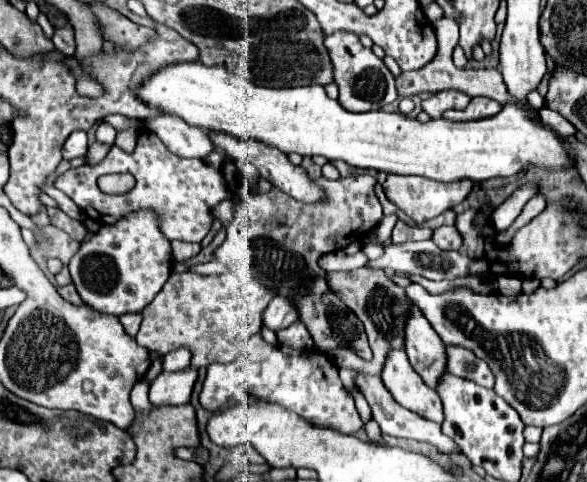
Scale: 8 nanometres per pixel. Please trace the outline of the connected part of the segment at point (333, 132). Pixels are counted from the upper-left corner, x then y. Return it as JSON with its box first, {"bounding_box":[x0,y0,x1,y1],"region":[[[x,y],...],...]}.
{"bounding_box":[135,60,571,182],"region":[[[199,60],[195,62],[177,62],[167,64],[153,72],[139,88],[135,88],[135,96],[159,110],[161,114],[177,116],[185,120],[189,126],[205,130],[205,132],[223,132],[243,142],[259,140],[267,146],[275,146],[281,152],[297,152],[301,156],[325,156],[327,160],[343,160],[355,168],[375,168],[387,174],[415,174],[425,176],[439,182],[453,182],[461,178],[469,178],[475,182],[483,182],[497,176],[513,176],[527,168],[529,164],[537,164],[543,168],[565,168],[571,158],[567,156],[563,142],[545,128],[535,116],[527,116],[523,108],[517,104],[507,104],[493,118],[473,120],[473,122],[451,122],[445,118],[429,120],[427,124],[417,118],[409,118],[399,112],[363,112],[355,114],[345,110],[337,100],[327,98],[323,86],[305,86],[297,88],[263,88],[241,76],[235,76],[223,66],[205,66]]]}

